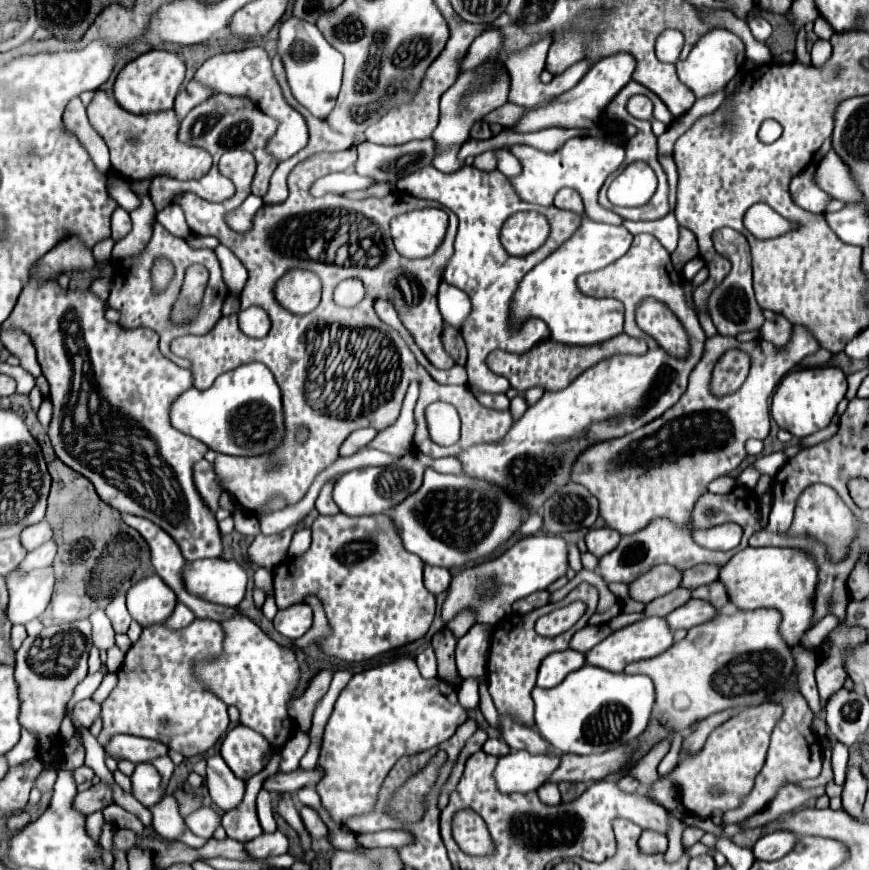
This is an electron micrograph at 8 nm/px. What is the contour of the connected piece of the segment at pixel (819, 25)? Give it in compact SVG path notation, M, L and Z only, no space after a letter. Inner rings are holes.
M819 16L814 22L813 31L820 39L824 40L830 40L832 34L834 33L830 24L828 24L822 16Z

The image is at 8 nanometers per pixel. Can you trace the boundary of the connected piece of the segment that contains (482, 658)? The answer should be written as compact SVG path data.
M474 624L456 644L456 668L462 678L486 674L486 660L490 652L492 630L482 624Z

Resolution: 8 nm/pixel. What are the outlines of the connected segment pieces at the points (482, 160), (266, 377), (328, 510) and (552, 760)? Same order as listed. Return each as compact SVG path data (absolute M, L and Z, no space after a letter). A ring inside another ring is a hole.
M484 152L474 158L474 166L480 170L494 170L496 168L496 158L494 152Z
M250 362L218 376L208 390L186 390L172 404L170 420L174 428L204 442L210 450L232 456L266 454L270 448L276 448L284 436L280 388L272 372L260 362Z
M326 486L322 488L320 498L316 500L316 510L318 510L320 514L338 514L338 512L340 512L340 510L336 508L336 504L332 502L332 498L326 496Z
M518 750L498 760L494 778L500 792L532 792L538 790L558 766L560 756Z

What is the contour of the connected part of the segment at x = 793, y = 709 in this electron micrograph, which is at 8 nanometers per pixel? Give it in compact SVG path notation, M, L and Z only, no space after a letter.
M782 690L776 692L774 700L778 700L782 704L784 714L772 732L772 742L770 742L766 764L760 770L760 774L756 776L756 784L754 784L754 790L750 792L750 796L746 796L742 800L740 808L726 812L722 826L730 824L730 822L740 822L740 820L752 816L754 812L760 812L774 798L774 794L778 792L782 782L786 782L786 780L798 782L798 780L806 780L806 778L816 778L822 772L822 744L819 737L810 730L814 712L810 710L808 702L804 700L804 696L800 692L782 692Z

